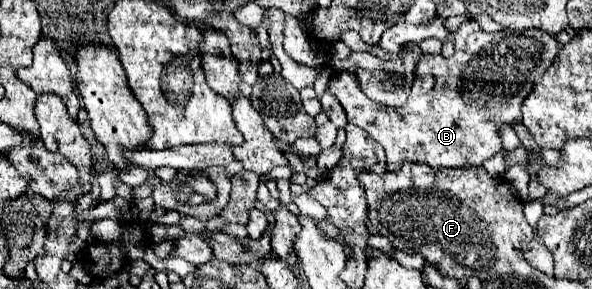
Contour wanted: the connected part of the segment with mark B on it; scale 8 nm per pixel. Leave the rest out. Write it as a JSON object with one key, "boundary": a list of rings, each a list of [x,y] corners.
{"boundary":[[[468,21],[454,31],[456,53],[450,59],[444,59],[442,55],[422,55],[416,65],[412,93],[404,105],[390,107],[370,101],[358,89],[356,77],[346,71],[340,71],[332,77],[328,91],[346,109],[348,123],[362,127],[374,141],[378,141],[386,149],[388,171],[398,171],[404,161],[428,161],[428,165],[432,167],[482,165],[486,159],[494,157],[504,149],[502,137],[498,133],[500,125],[514,125],[522,121],[520,107],[524,103],[524,97],[530,95],[534,79],[546,73],[546,67],[554,63],[554,57],[558,57],[560,47],[562,43],[556,39],[556,35],[540,29],[502,29],[498,33],[488,33],[478,25],[478,21]]]}

